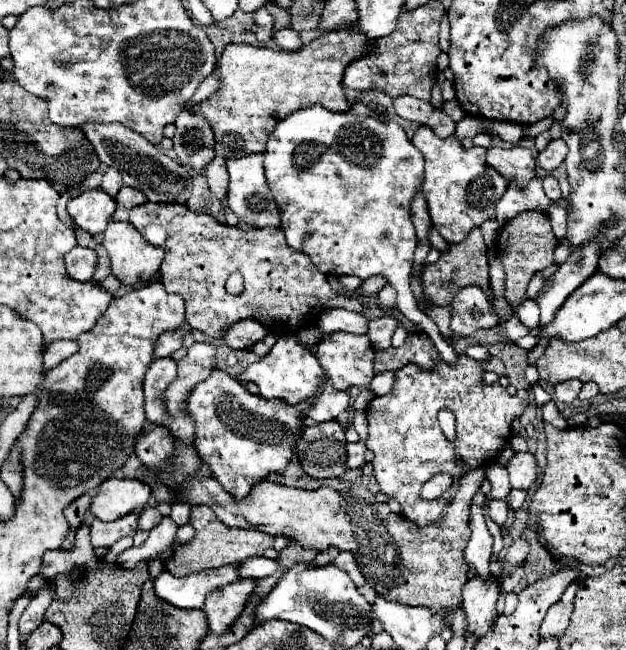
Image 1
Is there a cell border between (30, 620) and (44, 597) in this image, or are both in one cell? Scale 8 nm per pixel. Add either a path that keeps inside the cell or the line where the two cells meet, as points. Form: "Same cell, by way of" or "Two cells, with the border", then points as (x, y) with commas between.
Same cell, by way of (33, 609)

